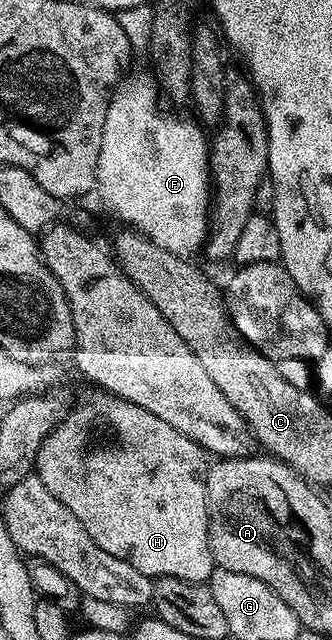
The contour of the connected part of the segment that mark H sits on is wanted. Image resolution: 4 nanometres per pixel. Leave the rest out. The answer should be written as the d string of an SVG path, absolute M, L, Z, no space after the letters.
M113 394L110 398L95 398L95 402L91 402L91 406L87 405L85 408L72 411L59 423L59 434L55 434L55 438L51 438L50 441L45 440L33 454L34 473L41 480L41 484L49 492L53 492L53 496L57 496L57 500L61 500L61 504L65 504L65 508L69 508L69 512L73 512L73 516L77 516L77 520L81 520L85 532L89 532L89 536L93 536L93 540L101 548L105 548L105 552L125 560L134 570L140 570L142 574L180 578L186 582L200 584L206 583L210 579L213 569L209 536L207 535L207 484L203 458L205 459L203 447L193 440L189 440L181 432L177 432L177 428L165 424L165 420L153 416L153 412L124 398L117 398Z

